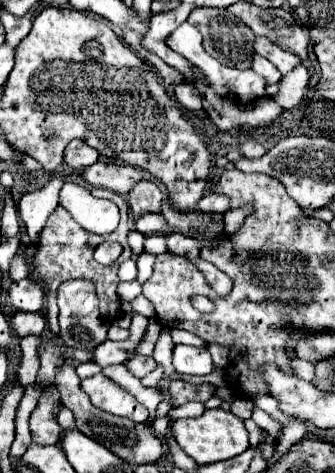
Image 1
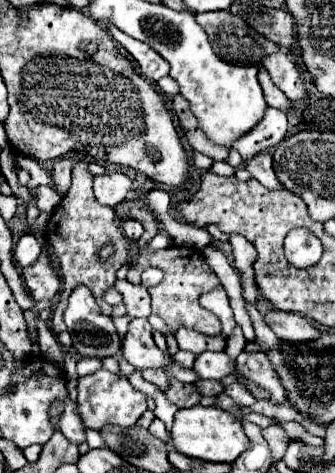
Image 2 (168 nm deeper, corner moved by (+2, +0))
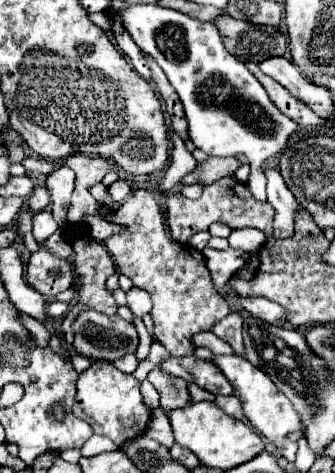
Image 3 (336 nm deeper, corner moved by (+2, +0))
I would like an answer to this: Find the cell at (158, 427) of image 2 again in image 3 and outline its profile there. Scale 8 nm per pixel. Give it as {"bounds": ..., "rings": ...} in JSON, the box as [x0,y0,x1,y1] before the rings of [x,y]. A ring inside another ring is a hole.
{"bounds":[146,407,174,449],"rings":[[[160,407],[152,411],[146,435],[150,435],[154,441],[158,441],[160,445],[164,445],[166,449],[170,449],[174,445],[174,435],[172,435],[172,427],[170,427],[168,415]]]}

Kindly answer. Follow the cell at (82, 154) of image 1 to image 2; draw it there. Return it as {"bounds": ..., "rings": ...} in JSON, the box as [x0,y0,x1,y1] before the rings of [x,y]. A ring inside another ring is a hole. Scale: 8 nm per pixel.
{"bounds":[50,155,78,195],"rings":[[[66,155],[62,159],[58,159],[50,171],[52,175],[52,185],[58,191],[58,195],[66,195],[66,191],[70,189],[70,171],[74,167],[74,163],[78,161],[78,155]]]}

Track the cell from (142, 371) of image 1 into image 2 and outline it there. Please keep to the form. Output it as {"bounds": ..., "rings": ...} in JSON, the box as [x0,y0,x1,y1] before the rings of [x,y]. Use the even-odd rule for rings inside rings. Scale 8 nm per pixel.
{"bounds":[142,369,170,391],"rings":[[[144,369],[142,375],[144,375],[146,381],[154,383],[160,391],[166,391],[170,387],[170,379],[168,379],[168,375],[162,369]]]}

